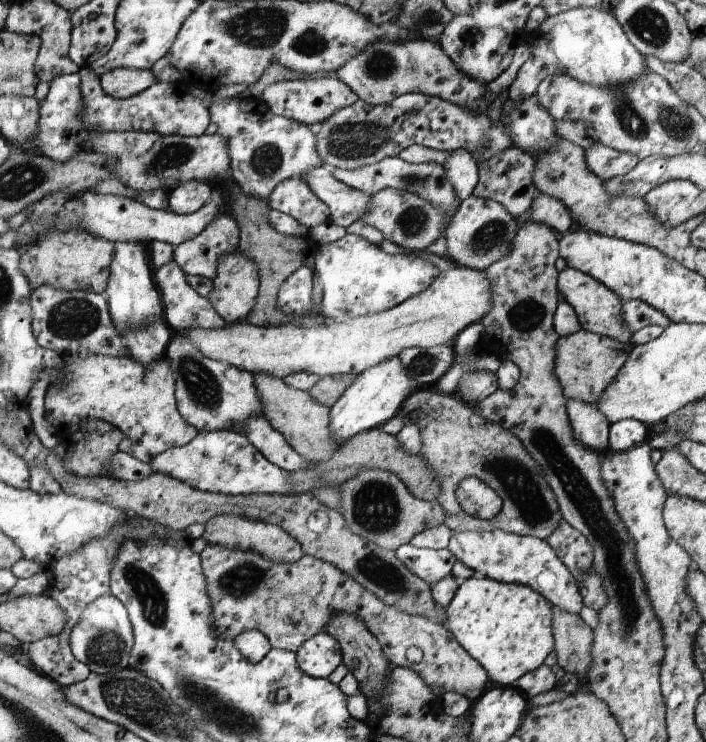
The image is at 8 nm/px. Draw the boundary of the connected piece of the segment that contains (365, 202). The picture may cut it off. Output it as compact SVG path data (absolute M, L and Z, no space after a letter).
M328 166L311 170L300 178L308 182L319 198L331 207L332 223L338 226L346 228L354 224L369 210L372 195L340 182Z

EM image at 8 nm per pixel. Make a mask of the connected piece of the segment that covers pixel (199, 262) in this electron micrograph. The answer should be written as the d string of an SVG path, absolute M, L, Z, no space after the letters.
M218 214L202 233L175 247L173 260L188 276L214 279L217 259L225 253L237 251L239 232L237 220L232 214Z

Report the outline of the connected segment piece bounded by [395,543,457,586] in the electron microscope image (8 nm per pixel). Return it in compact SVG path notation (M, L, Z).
M406 543L395 550L402 563L412 574L424 579L424 582L436 584L441 578L451 574L452 566L457 561L455 554L446 549L415 547Z

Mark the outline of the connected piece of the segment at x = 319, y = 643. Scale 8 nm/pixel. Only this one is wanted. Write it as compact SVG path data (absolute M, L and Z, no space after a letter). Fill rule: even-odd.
M327 632L315 634L295 652L304 674L317 679L330 678L343 662L339 642Z

